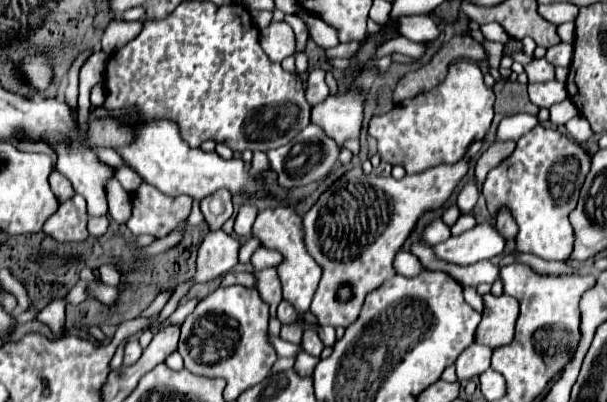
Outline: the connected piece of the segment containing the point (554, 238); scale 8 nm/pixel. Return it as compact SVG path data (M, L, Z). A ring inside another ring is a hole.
M537 125L517 141L517 147L509 159L487 173L481 193L487 199L489 213L495 215L503 205L507 205L519 225L515 249L501 259L499 268L515 263L519 253L531 253L545 261L569 259L575 241L569 213L577 205L579 189L589 173L589 163L589 155L577 141L573 143L557 129Z

